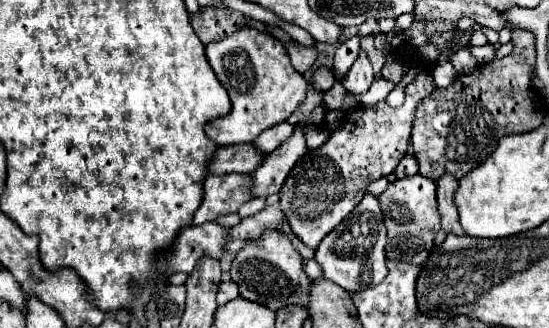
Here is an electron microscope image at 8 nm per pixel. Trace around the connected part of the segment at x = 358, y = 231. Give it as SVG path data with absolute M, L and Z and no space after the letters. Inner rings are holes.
M365 192L363 200L355 206L351 216L319 244L315 252L317 264L323 268L323 274L327 280L335 282L347 292L361 292L367 290L375 284L379 284L387 274L387 254L385 254L385 244L387 244L387 228L383 224L383 212L379 198L371 192Z

